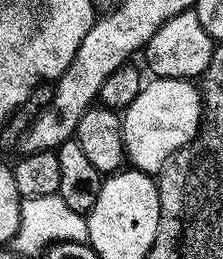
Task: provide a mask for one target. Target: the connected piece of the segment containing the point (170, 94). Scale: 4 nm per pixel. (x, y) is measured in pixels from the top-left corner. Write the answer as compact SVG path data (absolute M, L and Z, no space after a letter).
M160 78L150 81L142 87L135 102L124 109L121 133L128 163L138 172L157 174L178 150L197 137L203 123L203 105L200 87L194 81Z

